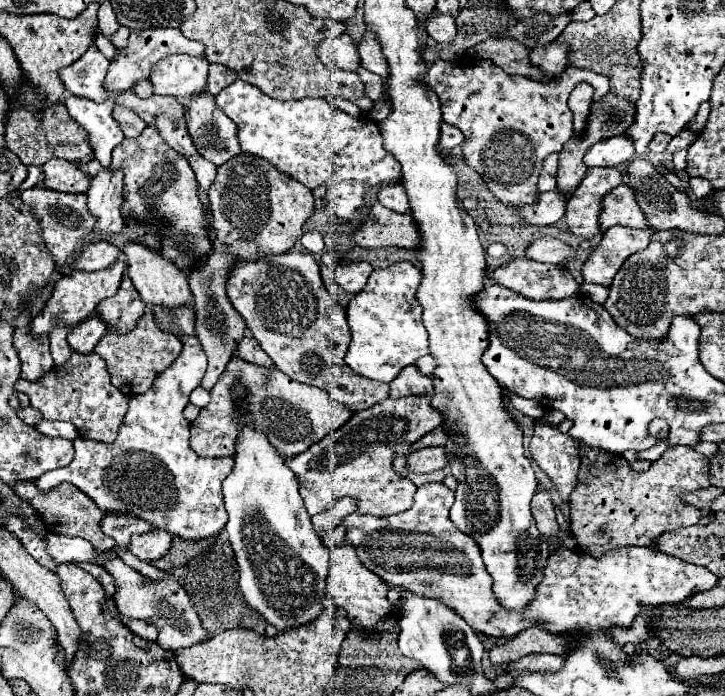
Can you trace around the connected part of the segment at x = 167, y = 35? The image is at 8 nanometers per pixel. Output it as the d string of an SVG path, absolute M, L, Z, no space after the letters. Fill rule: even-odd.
M152 28L146 30L132 30L128 36L128 44L126 48L116 48L118 54L114 56L114 60L110 62L106 80L104 80L104 88L108 92L124 92L130 90L134 86L134 82L138 80L146 80L150 76L150 68L172 54L188 54L188 56L204 56L204 44L186 38L179 28Z

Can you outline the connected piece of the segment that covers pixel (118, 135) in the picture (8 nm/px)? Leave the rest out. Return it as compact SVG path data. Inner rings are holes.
M66 94L64 104L70 116L80 122L84 130L88 130L94 158L102 166L110 166L110 154L114 146L124 140L120 126L112 118L112 98L104 102L92 102L90 98L76 98L76 94Z

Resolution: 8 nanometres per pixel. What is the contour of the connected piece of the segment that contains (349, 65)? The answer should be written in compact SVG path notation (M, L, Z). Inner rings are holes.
M348 34L328 38L316 46L316 56L328 64L342 70L358 70L360 58L356 52L356 44Z

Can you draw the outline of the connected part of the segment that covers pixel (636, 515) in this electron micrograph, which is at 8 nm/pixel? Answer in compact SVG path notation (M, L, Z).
M580 444L580 482L576 490L570 494L570 532L576 536L578 546L590 556L604 556L608 550L622 546L652 546L658 536L666 530L674 530L680 526L696 524L702 518L702 512L690 504L684 504L680 494L696 492L700 488L708 488L708 458L704 454L694 452L688 446L672 446L668 448L660 460L652 462L646 472L632 472L626 458L618 454L604 454Z

